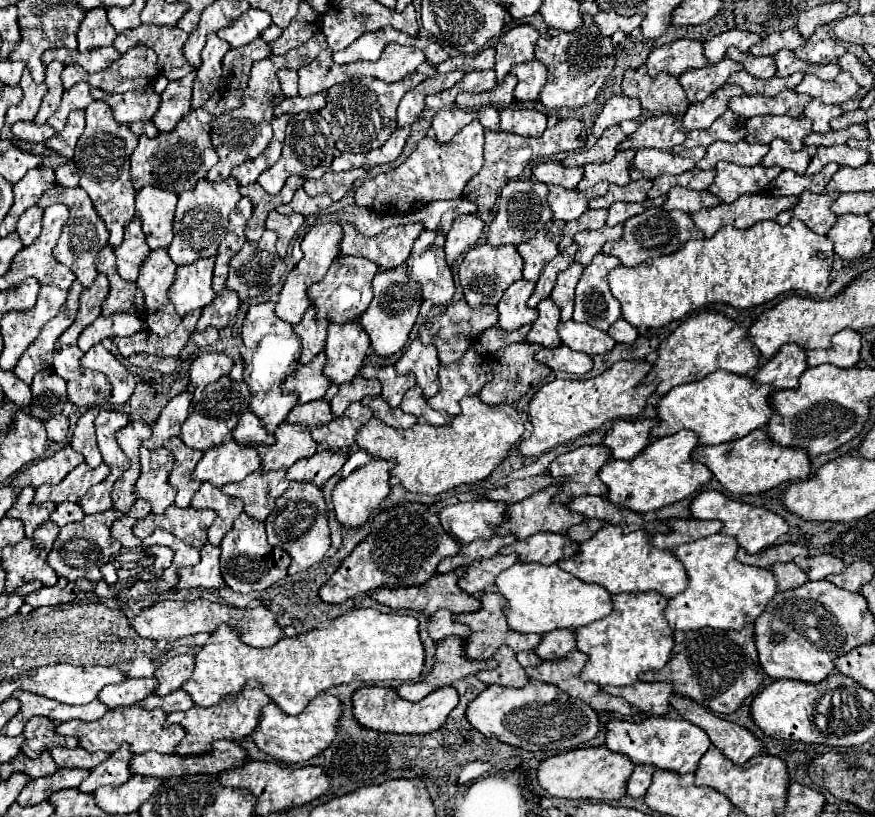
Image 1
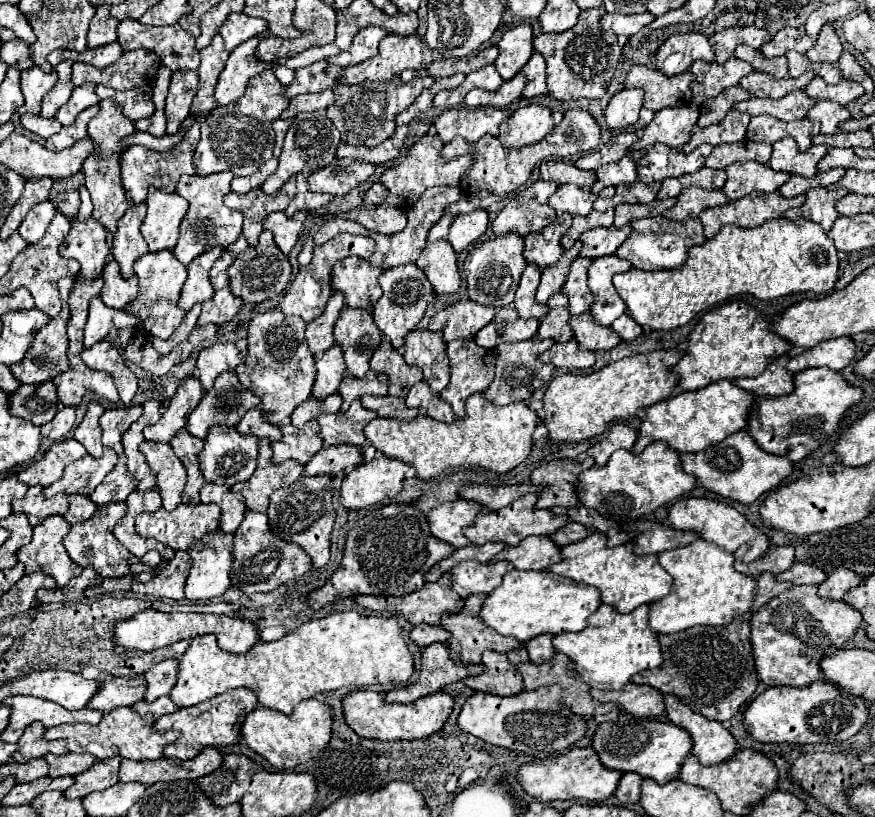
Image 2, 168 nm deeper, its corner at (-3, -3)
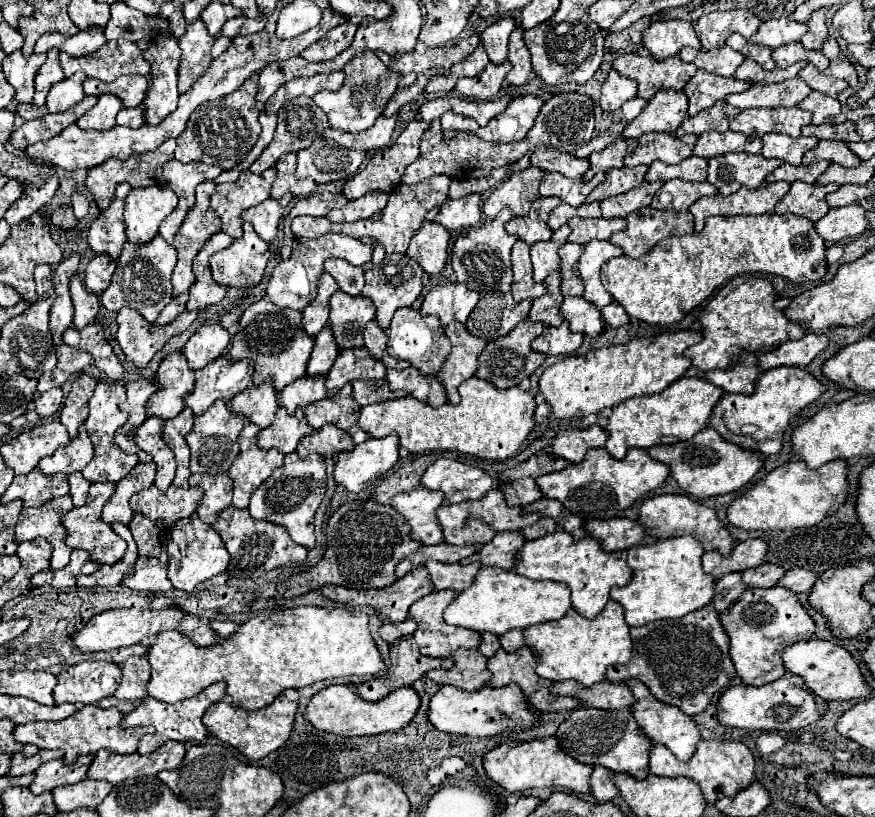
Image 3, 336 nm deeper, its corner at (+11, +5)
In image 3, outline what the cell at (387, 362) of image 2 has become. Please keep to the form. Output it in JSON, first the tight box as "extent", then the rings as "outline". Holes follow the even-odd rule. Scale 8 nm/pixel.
{"extent":[364,320,410,368],"outline":[[[370,320],[370,322],[366,324],[366,328],[364,328],[364,346],[370,350],[370,354],[372,354],[376,360],[384,362],[386,368],[406,368],[406,366],[410,366],[406,360],[392,358],[392,356],[388,354],[386,342],[388,342],[386,332],[378,326],[376,320]]]}

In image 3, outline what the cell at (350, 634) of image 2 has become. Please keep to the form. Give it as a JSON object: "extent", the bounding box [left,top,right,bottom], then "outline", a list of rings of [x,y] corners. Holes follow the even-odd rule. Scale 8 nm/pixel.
{"extent":[146,605,384,710],"outline":[[[306,605],[264,618],[254,616],[224,642],[194,648],[178,632],[158,632],[156,642],[146,654],[152,672],[148,696],[160,702],[180,702],[192,698],[212,682],[224,680],[232,704],[246,710],[260,710],[286,688],[304,688],[320,680],[340,676],[378,676],[384,670],[380,652],[368,632],[368,614],[348,608],[320,608]]]}

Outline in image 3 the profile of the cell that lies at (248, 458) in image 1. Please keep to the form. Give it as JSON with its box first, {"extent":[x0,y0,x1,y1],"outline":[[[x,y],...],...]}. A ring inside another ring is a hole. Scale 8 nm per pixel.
{"extent":[186,400,248,474],"outline":[[[216,400],[212,404],[212,408],[208,408],[204,414],[196,416],[194,428],[192,432],[186,436],[186,442],[190,446],[190,470],[192,472],[214,472],[214,474],[224,474],[228,472],[230,464],[234,462],[234,458],[238,456],[240,448],[238,448],[238,434],[240,430],[248,424],[248,420],[244,416],[234,414],[228,404],[224,400]]]}

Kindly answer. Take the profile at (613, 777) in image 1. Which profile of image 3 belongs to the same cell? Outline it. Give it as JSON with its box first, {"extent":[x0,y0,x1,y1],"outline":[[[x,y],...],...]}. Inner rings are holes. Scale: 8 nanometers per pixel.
{"extent":[484,738,592,794],"outline":[[[538,738],[530,742],[522,742],[516,746],[500,744],[494,750],[484,754],[484,770],[490,780],[500,784],[508,792],[522,792],[530,788],[560,788],[574,794],[588,794],[590,788],[590,772],[592,766],[578,764],[574,758],[566,756],[554,738]]]}

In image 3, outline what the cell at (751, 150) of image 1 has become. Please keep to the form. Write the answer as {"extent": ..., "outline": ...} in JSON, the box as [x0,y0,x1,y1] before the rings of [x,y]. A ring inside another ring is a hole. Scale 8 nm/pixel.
{"extent":[694,132,762,158],"outline":[[[704,132],[700,134],[696,146],[694,146],[694,156],[700,158],[712,158],[724,152],[752,152],[760,154],[762,152],[762,140],[754,136],[744,136],[738,132]]]}

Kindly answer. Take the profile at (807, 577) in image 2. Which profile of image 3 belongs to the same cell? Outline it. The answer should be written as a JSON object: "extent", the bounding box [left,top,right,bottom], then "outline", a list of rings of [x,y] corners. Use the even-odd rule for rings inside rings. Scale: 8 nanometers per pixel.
{"extent":[742,564,784,588],"outline":[[[760,564],[758,568],[744,570],[742,572],[742,582],[748,588],[772,588],[776,582],[784,576],[784,570],[778,568],[776,564]]]}

